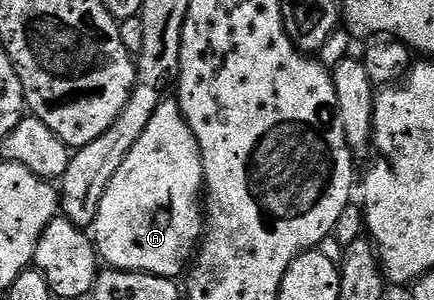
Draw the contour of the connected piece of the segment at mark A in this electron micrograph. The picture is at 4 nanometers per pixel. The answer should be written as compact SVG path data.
M165 101L150 117L150 125L130 149L122 169L110 181L106 197L102 197L94 224L99 258L120 271L145 271L167 279L183 276L206 226L203 191L204 166L194 133L180 112L179 102Z

